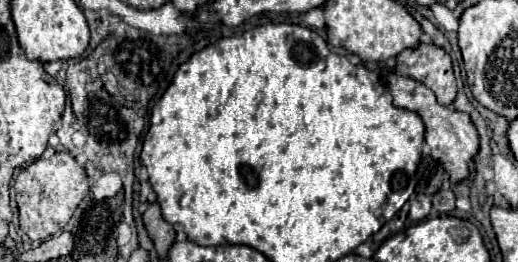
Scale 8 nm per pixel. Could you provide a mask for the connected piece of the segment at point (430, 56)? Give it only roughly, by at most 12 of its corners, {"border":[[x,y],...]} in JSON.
{"border":[[420,42],[396,56],[400,74],[426,84],[440,104],[456,98],[452,60]]}

